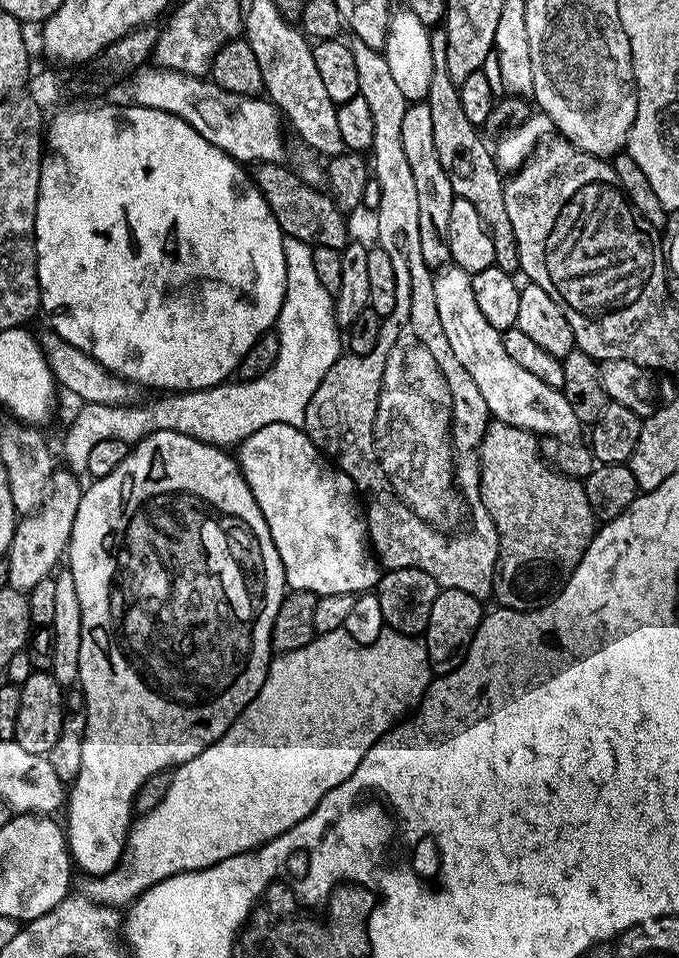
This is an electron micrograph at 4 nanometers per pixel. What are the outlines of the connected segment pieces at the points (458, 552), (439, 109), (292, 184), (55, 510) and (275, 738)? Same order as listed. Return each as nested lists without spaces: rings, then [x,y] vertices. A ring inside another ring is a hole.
[[[357,39],[351,41],[350,47],[354,56],[354,67],[358,70],[358,90],[360,96],[366,98],[366,106],[370,110],[370,118],[374,118],[374,142],[370,149],[370,170],[372,178],[380,185],[380,204],[374,212],[376,217],[377,245],[386,250],[390,255],[390,260],[394,267],[395,298],[394,310],[391,314],[383,317],[379,330],[378,343],[374,350],[368,355],[354,356],[351,354],[341,355],[336,360],[334,366],[327,371],[323,382],[319,384],[314,396],[307,403],[306,414],[304,415],[304,431],[317,449],[337,464],[342,471],[347,474],[356,486],[357,493],[361,496],[365,506],[365,515],[368,517],[368,535],[373,544],[373,551],[377,555],[381,565],[392,571],[394,569],[414,568],[422,570],[434,578],[441,589],[458,588],[485,601],[492,596],[493,578],[496,574],[496,560],[500,553],[500,543],[498,542],[497,528],[493,519],[490,518],[489,511],[481,498],[480,488],[480,455],[479,446],[485,436],[485,430],[490,423],[490,413],[482,392],[478,390],[470,374],[466,373],[466,368],[462,366],[458,358],[454,356],[454,350],[450,347],[450,342],[446,339],[445,331],[442,330],[441,318],[438,317],[438,310],[434,303],[433,273],[431,268],[422,257],[422,246],[419,245],[419,225],[418,225],[418,190],[415,189],[414,173],[410,171],[410,162],[406,158],[406,152],[402,148],[402,118],[406,118],[406,110],[409,101],[402,94],[401,88],[394,83],[394,77],[390,75],[390,66],[386,66],[384,53],[378,49],[371,49],[365,42]]]
[[[436,26],[431,29],[430,50],[433,70],[430,74],[430,90],[426,103],[430,106],[430,119],[434,125],[434,150],[438,150],[438,162],[442,162],[442,170],[446,170],[450,178],[453,194],[459,199],[471,202],[474,210],[478,210],[478,218],[484,220],[484,227],[488,229],[494,242],[495,267],[503,272],[515,273],[519,269],[520,259],[514,242],[514,226],[510,226],[510,214],[506,214],[505,181],[496,166],[493,149],[489,145],[488,148],[484,145],[485,137],[462,111],[460,89],[446,70],[447,41],[443,27]]]
[[[260,162],[255,165],[256,168],[256,184],[255,187],[264,196],[264,201],[270,206],[270,210],[274,214],[274,218],[278,222],[280,231],[290,238],[298,238],[302,242],[313,246],[330,246],[343,250],[350,243],[348,236],[348,224],[345,213],[340,211],[340,207],[332,199],[327,191],[321,190],[319,187],[302,182],[299,176],[291,167],[283,168],[285,165],[280,162]]]
[[[56,470],[52,473],[52,482],[48,485],[48,496],[44,505],[30,516],[19,521],[14,530],[14,538],[6,553],[8,562],[8,582],[19,592],[28,593],[38,586],[42,578],[52,576],[57,571],[56,563],[61,563],[68,550],[68,539],[72,536],[74,518],[78,514],[82,495],[81,477],[67,470]]]
[[[343,630],[338,632],[321,632],[316,639],[311,640],[306,646],[302,646],[293,652],[279,653],[269,663],[268,673],[262,682],[262,690],[258,690],[256,697],[248,703],[242,710],[242,714],[232,723],[230,730],[218,738],[202,754],[190,758],[190,762],[179,765],[175,771],[159,772],[146,782],[138,790],[134,801],[134,808],[137,813],[148,812],[145,816],[137,815],[132,821],[132,827],[128,830],[128,842],[124,846],[124,853],[112,872],[107,872],[101,876],[89,876],[83,882],[83,895],[90,897],[94,902],[105,904],[117,910],[131,905],[136,897],[141,896],[147,888],[154,886],[160,880],[170,878],[174,874],[183,872],[193,872],[214,866],[226,858],[234,858],[243,852],[252,852],[255,848],[260,848],[266,842],[278,838],[278,834],[286,834],[286,830],[296,828],[302,818],[306,818],[334,790],[334,786],[342,786],[354,770],[358,770],[358,762],[366,758],[370,746],[374,746],[384,737],[387,732],[391,732],[397,723],[409,715],[419,705],[429,684],[434,679],[434,669],[428,660],[428,647],[415,636],[403,636],[400,632],[385,630],[373,644],[359,644],[350,638],[350,634]]]

